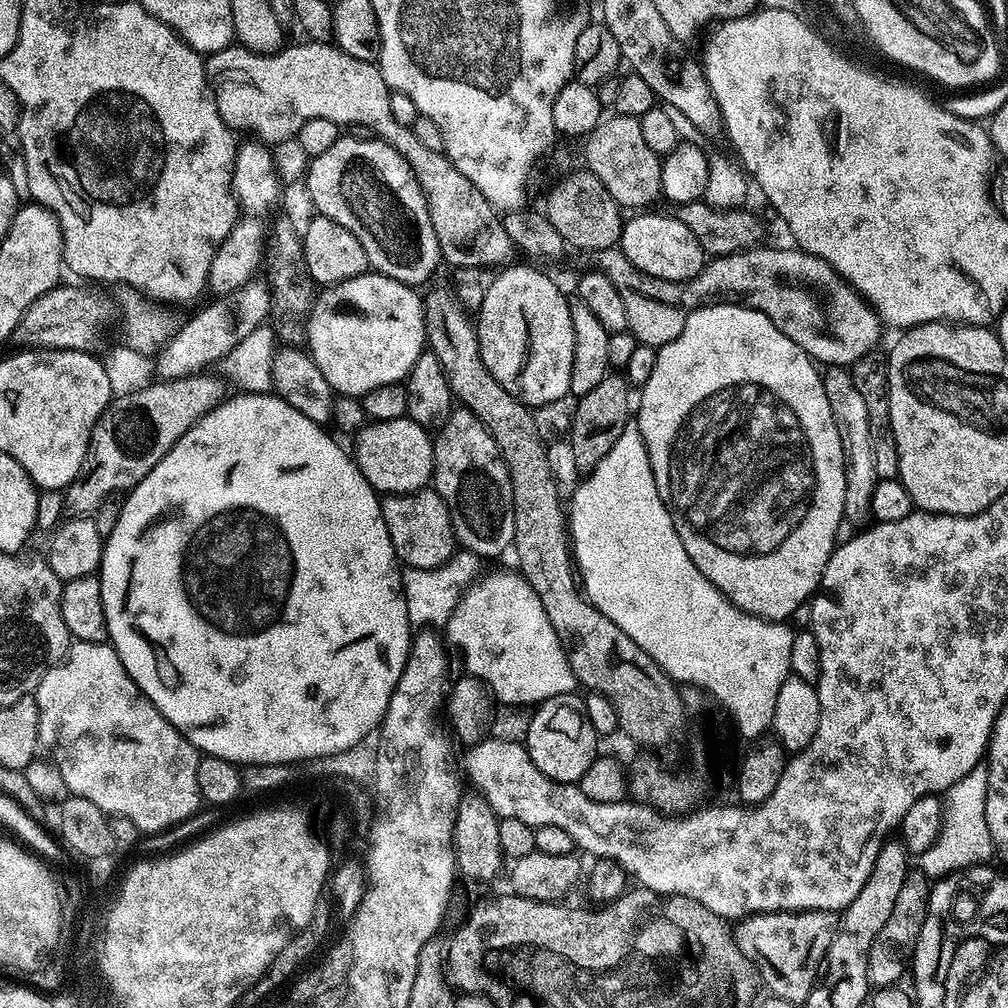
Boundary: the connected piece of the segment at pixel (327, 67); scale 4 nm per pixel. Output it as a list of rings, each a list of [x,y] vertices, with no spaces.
[[[335,43],[296,44],[285,46],[275,56],[259,56],[248,48],[229,46],[221,52],[213,52],[204,61],[204,72],[208,76],[208,85],[216,98],[216,105],[229,128],[237,133],[249,128],[257,141],[274,146],[283,140],[293,139],[310,118],[326,118],[341,126],[357,124],[360,128],[369,128],[373,137],[386,141],[402,154],[414,170],[422,190],[428,198],[428,209],[438,234],[438,246],[445,265],[453,264],[456,270],[496,270],[507,265],[514,255],[510,234],[506,234],[501,213],[472,185],[470,178],[453,166],[443,152],[435,152],[422,146],[412,133],[411,127],[399,124],[390,110],[392,92],[382,78],[379,67],[373,61],[354,58],[336,47]]]

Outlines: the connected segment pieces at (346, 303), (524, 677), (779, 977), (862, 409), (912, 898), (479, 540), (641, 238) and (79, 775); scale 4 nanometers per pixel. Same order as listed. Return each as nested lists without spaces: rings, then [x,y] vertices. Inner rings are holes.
[[[369,270],[315,293],[307,312],[306,348],[333,393],[359,398],[374,386],[399,384],[407,377],[426,348],[424,302],[416,292],[411,284]]]
[[[516,570],[492,572],[489,576],[483,576],[469,587],[473,587],[469,592],[467,589],[461,595],[446,625],[447,639],[453,645],[456,643],[464,655],[467,675],[476,676],[487,684],[501,705],[535,706],[558,694],[576,692],[576,676],[570,670],[570,662],[562,650],[562,642],[558,642],[558,634],[554,634],[554,626],[550,626],[550,618],[546,618],[546,610],[542,610],[538,594],[534,594],[532,587]]]
[[[757,912],[755,916],[743,917],[735,925],[734,935],[742,954],[746,954],[746,958],[750,958],[756,967],[763,987],[765,984],[771,995],[786,998],[800,1006],[818,983],[828,947],[836,932],[836,921],[837,917],[831,912]]]
[[[825,367],[822,379],[826,399],[830,401],[830,414],[834,414],[834,426],[838,426],[838,438],[842,438],[846,474],[844,518],[849,525],[864,526],[869,523],[872,514],[870,498],[878,479],[874,470],[874,446],[870,442],[870,414],[866,414],[866,401],[862,399],[862,394],[858,394],[858,386],[854,386],[854,378],[847,367]]]
[[[919,868],[909,869],[885,926],[879,930],[871,944],[868,955],[868,978],[871,985],[891,987],[899,981],[897,979],[903,970],[905,972],[908,961],[915,953],[917,939],[930,911],[931,889],[930,878],[923,871]]]
[[[453,407],[450,418],[435,433],[432,441],[432,479],[434,491],[446,502],[452,531],[456,539],[467,551],[476,553],[477,557],[496,556],[499,552],[509,551],[514,541],[514,510],[512,509],[512,486],[507,479],[492,472],[494,445],[492,435],[478,422],[478,418],[469,408]]]
[[[648,210],[643,214],[636,214],[632,221],[623,225],[620,233],[619,249],[634,262],[639,272],[650,274],[654,278],[663,280],[689,280],[703,270],[706,263],[706,254],[690,234],[690,229],[676,219],[675,215],[659,216],[658,213]],[[645,215],[645,216],[644,216]]]
[[[73,643],[68,649],[67,656],[60,663],[55,664],[42,678],[34,695],[40,711],[40,744],[52,751],[50,760],[61,771],[62,778],[65,779],[71,795],[90,798],[90,802],[94,802],[94,806],[98,806],[102,811],[108,813],[109,817],[125,816],[138,831],[142,832],[141,834],[163,832],[165,829],[173,828],[184,820],[190,819],[197,813],[202,804],[198,790],[198,762],[201,753],[144,697],[140,687],[130,678],[130,674],[126,674],[126,666],[122,666],[120,656],[111,643]]]

